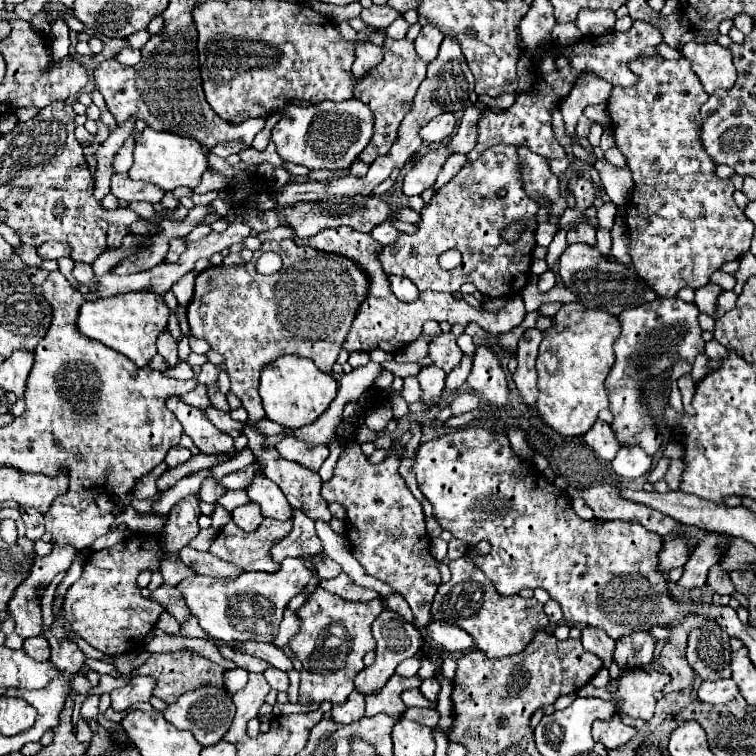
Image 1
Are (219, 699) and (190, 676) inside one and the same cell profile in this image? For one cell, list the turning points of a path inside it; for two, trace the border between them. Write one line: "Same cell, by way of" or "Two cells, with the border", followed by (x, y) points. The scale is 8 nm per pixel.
Two cells, with the border (167, 704), (174, 704), (180, 698), (180, 695), (191, 690), (197, 690), (197, 688), (203, 686), (223, 688)

